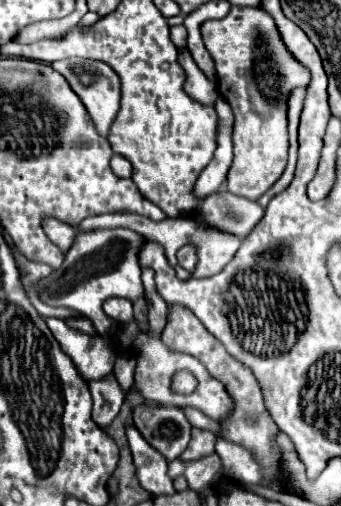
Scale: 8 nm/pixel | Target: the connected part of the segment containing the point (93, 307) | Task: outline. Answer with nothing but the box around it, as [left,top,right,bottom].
[34,228,144,338]

